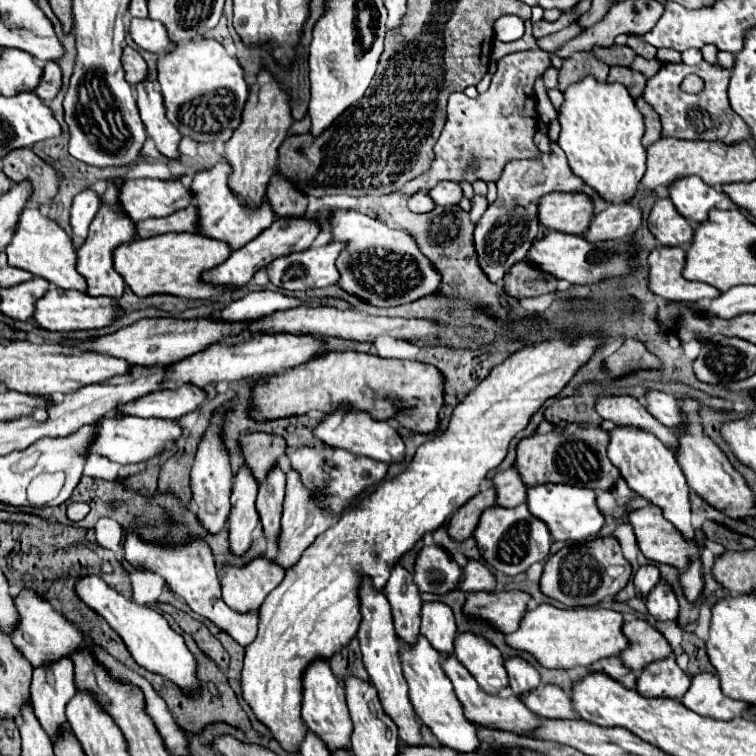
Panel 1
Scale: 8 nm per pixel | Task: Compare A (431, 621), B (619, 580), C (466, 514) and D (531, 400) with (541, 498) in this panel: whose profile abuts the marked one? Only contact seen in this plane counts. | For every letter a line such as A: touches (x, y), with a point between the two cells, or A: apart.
A: apart
B: touches (581, 541)
C: apart
D: apart

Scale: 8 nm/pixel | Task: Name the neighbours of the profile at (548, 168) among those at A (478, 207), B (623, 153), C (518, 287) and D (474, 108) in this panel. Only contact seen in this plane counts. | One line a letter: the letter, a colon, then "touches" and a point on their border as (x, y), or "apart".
A: touches (482, 214)
B: touches (569, 164)
C: touches (512, 266)
D: touches (516, 159)

